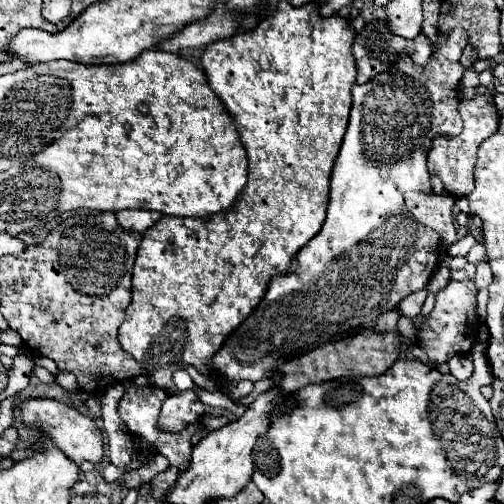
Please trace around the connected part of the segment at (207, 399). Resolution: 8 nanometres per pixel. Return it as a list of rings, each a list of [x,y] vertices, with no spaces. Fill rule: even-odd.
[[[201,389],[201,391],[197,391],[197,395],[199,395],[199,399],[201,399],[205,405],[209,405],[209,407],[213,407],[213,409],[227,410],[237,418],[241,417],[248,409],[245,405],[236,405],[231,397],[227,397],[227,395],[221,393],[221,391],[209,393],[209,391]]]

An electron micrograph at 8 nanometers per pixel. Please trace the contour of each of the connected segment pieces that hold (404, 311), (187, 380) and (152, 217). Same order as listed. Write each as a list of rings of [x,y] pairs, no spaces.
[[[421,289],[421,291],[417,291],[417,293],[407,295],[407,297],[397,305],[399,313],[401,313],[403,317],[411,317],[411,319],[417,317],[419,311],[421,311],[421,305],[423,305],[423,301],[425,301],[425,297],[427,297],[427,289]]]
[[[175,371],[173,373],[173,385],[177,387],[177,391],[185,391],[185,389],[195,389],[193,379],[187,375],[187,371]]]
[[[125,209],[125,211],[119,211],[115,213],[119,225],[123,229],[129,229],[129,231],[137,231],[137,233],[143,233],[147,231],[155,221],[159,221],[159,213],[157,211],[143,211],[143,209]]]

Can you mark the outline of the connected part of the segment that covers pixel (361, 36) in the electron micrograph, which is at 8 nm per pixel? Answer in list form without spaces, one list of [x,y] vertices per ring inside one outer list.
[[[373,19],[355,37],[353,55],[355,55],[355,61],[357,61],[357,83],[363,85],[363,83],[371,81],[375,75],[381,75],[383,71],[389,71],[399,55],[407,55],[407,57],[411,57],[413,63],[425,67],[431,59],[431,53],[433,51],[431,51],[429,39],[423,33],[419,33],[415,39],[403,39],[403,37],[389,31],[385,19]]]

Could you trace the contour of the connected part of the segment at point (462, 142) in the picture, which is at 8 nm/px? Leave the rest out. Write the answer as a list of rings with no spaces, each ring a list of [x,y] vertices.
[[[477,95],[473,99],[463,99],[459,103],[459,115],[463,119],[463,131],[455,137],[437,135],[427,155],[427,167],[431,175],[441,179],[445,191],[449,191],[455,197],[465,197],[473,191],[473,185],[475,185],[473,167],[477,161],[477,149],[487,137],[491,137],[497,131],[497,109],[491,101],[483,101],[483,95]]]

